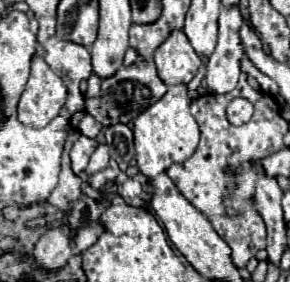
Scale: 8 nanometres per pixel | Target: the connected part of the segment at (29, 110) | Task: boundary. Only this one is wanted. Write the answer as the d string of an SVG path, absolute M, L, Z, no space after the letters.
M32 64L32 74L20 96L18 120L32 128L44 128L60 114L66 96L66 84L56 72L46 64Z

